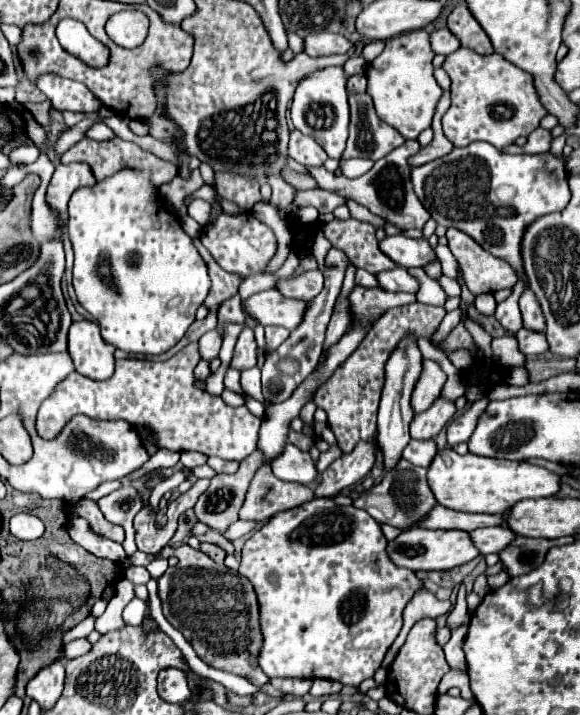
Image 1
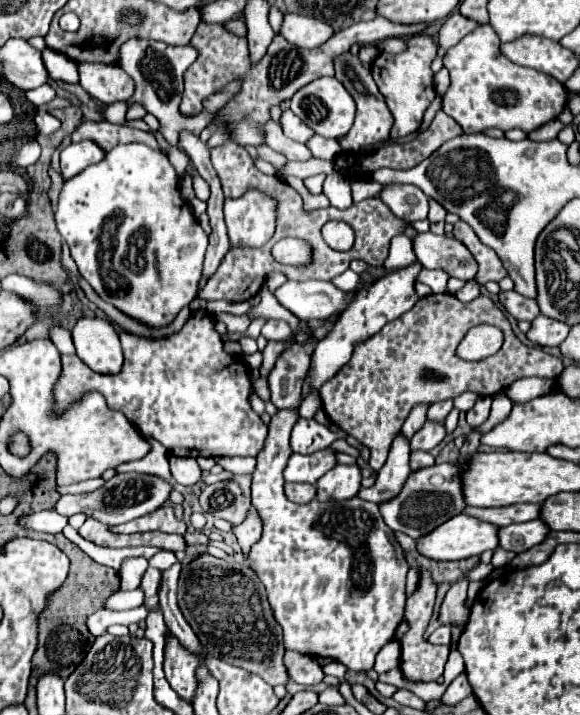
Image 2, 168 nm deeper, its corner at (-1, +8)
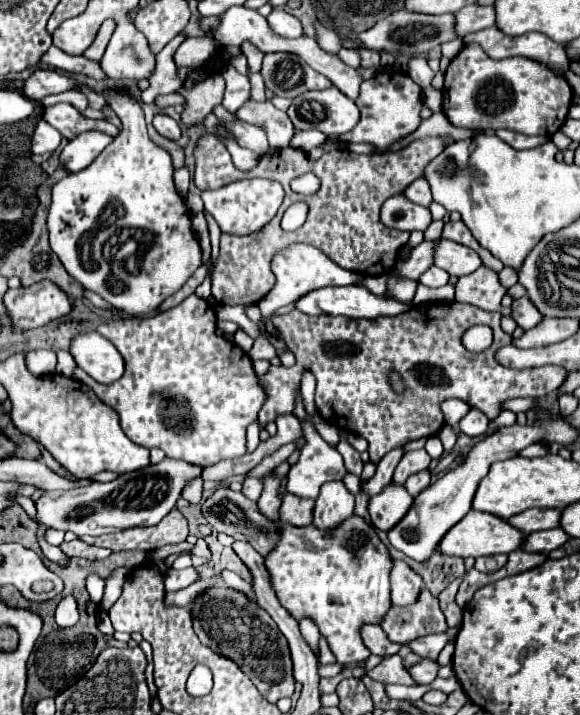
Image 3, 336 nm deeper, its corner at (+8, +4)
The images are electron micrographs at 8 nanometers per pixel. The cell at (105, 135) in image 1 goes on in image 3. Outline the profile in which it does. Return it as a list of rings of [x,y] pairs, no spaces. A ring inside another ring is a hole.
[[[178,34],[155,56],[155,58],[157,58],[157,64],[155,64],[153,76],[149,76],[151,86],[149,86],[145,92],[141,92],[141,100],[143,100],[143,102],[151,104],[151,102],[155,102],[157,96],[177,92],[177,90],[183,86],[183,82],[181,82],[179,78],[175,78],[177,66],[175,66],[173,54],[175,54],[175,50],[179,48],[184,40],[184,34]]]

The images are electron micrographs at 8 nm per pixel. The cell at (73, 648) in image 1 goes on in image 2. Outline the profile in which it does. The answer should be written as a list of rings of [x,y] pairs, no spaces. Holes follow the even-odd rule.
[[[138,606],[134,610],[126,610],[126,612],[114,612],[114,610],[98,610],[94,612],[94,616],[88,616],[88,622],[86,626],[90,628],[90,634],[94,638],[102,636],[106,632],[108,626],[112,624],[132,624],[132,622],[138,622],[138,620],[144,620],[146,618],[146,608],[144,606]]]

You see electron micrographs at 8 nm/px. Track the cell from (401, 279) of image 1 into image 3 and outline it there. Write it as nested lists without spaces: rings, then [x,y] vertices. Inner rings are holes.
[[[431,266],[421,278],[419,278],[421,284],[429,286],[429,288],[439,288],[439,286],[445,286],[449,282],[449,274],[437,266]]]

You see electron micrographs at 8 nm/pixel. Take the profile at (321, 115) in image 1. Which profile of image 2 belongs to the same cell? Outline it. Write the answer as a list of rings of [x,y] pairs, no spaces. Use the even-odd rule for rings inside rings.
[[[324,76],[324,80],[314,80],[310,84],[306,84],[304,88],[300,88],[294,96],[292,96],[292,112],[306,124],[310,126],[316,134],[324,136],[324,138],[340,138],[344,136],[352,122],[354,122],[354,112],[356,112],[356,104],[352,100],[352,96],[348,94],[348,90],[334,78],[334,76]]]

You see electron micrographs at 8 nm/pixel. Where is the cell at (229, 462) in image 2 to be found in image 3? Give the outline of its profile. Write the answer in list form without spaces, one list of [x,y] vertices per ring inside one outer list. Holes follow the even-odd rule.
[[[247,478],[243,483],[242,492],[250,500],[257,502],[262,491],[263,485],[257,478]]]

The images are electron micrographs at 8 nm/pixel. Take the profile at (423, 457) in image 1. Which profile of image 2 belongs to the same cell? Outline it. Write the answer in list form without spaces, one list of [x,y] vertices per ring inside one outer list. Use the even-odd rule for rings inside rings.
[[[412,452],[410,454],[410,468],[418,470],[418,468],[426,468],[432,466],[434,458],[430,456],[430,452]]]

